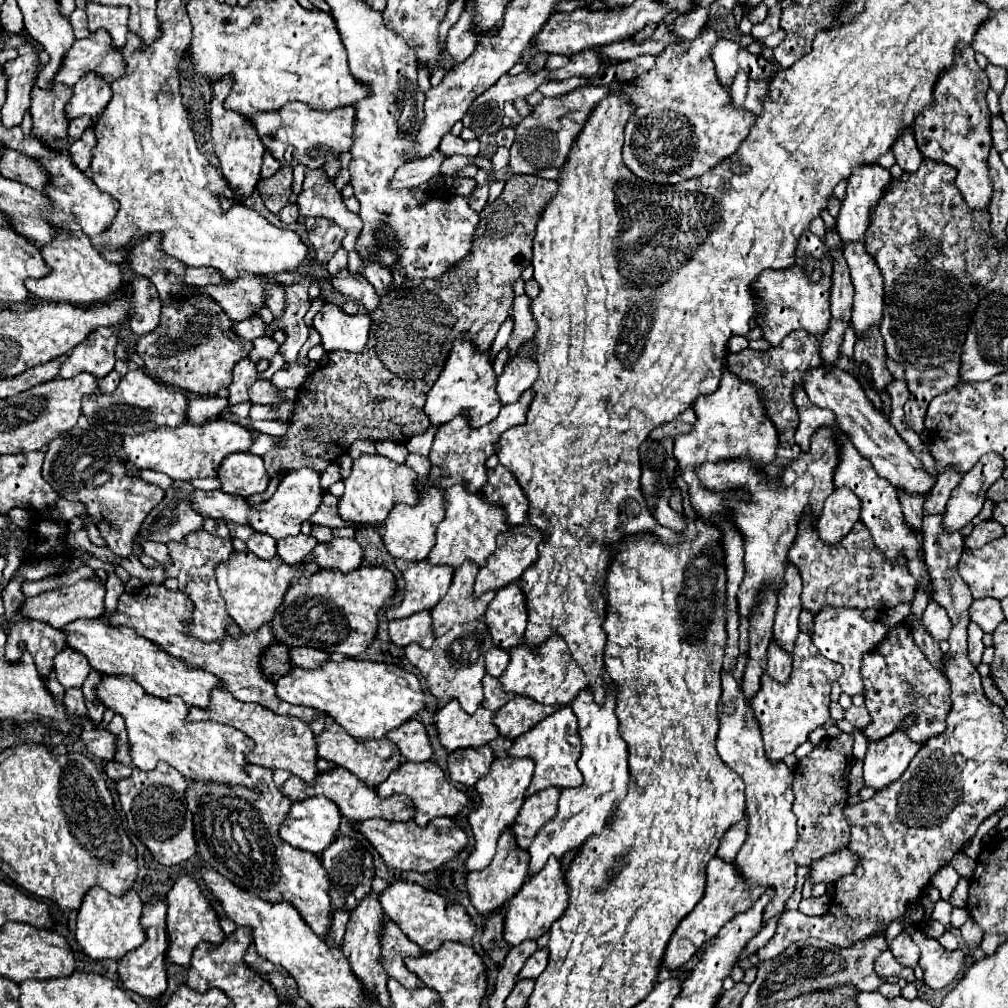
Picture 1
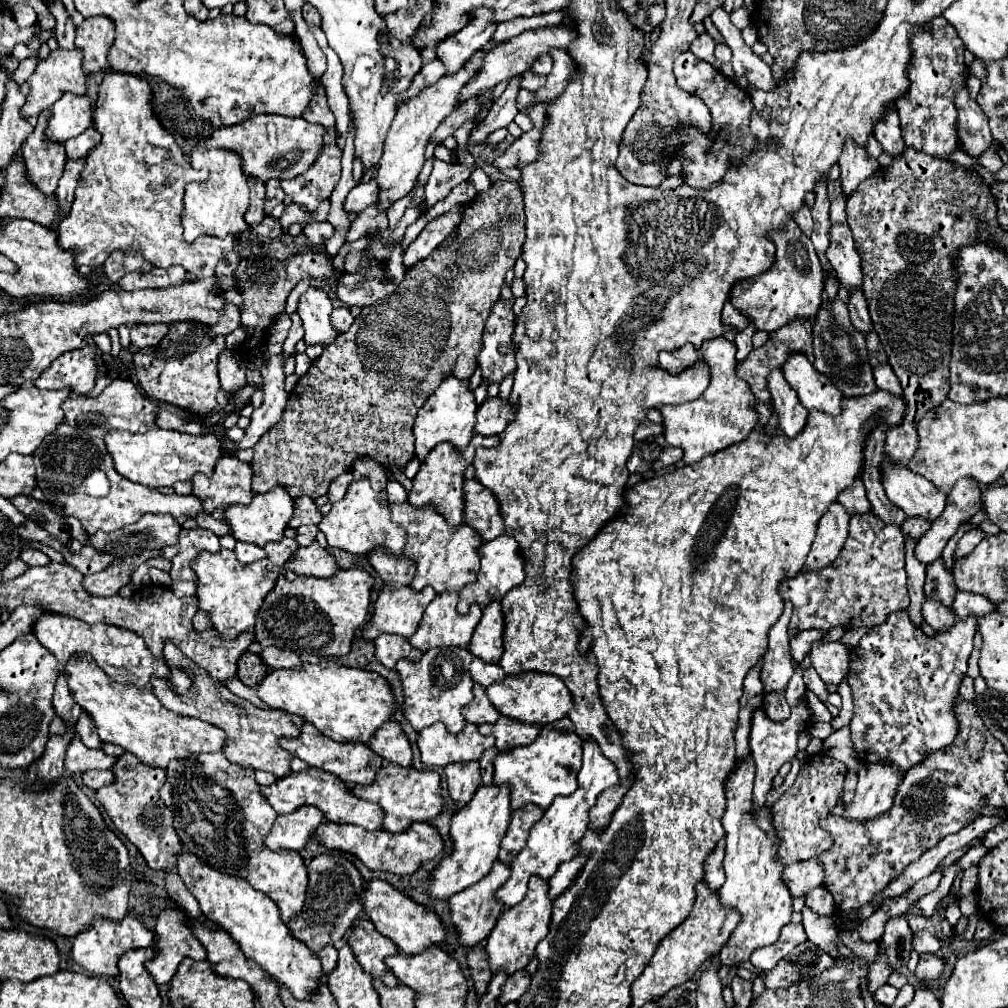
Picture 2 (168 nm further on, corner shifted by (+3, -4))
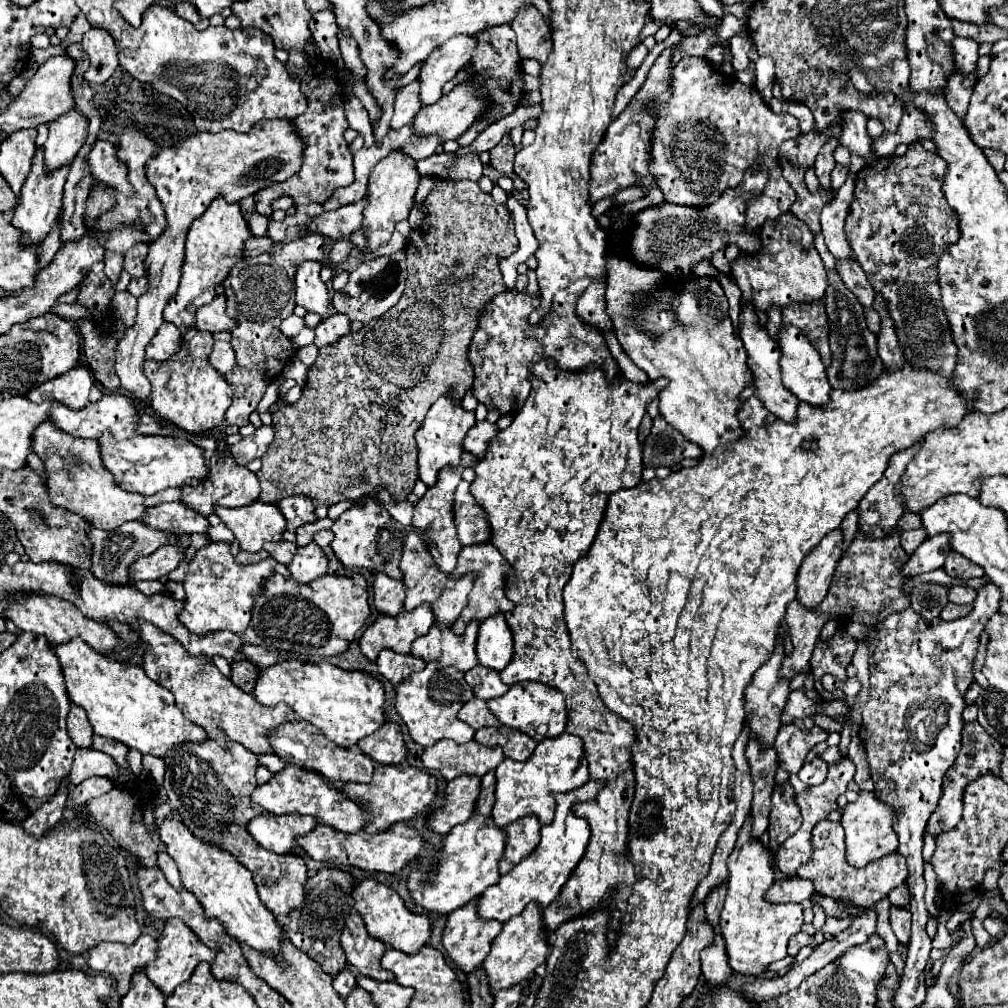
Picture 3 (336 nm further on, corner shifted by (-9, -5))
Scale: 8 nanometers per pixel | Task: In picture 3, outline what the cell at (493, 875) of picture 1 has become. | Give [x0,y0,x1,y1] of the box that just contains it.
[442,901,502,973]

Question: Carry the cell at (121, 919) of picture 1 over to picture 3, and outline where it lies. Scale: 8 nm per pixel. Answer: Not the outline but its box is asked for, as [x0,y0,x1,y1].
[88,935,158,997]

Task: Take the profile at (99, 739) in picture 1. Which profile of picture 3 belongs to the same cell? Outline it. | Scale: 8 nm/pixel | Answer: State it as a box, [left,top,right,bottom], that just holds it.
[68,749,118,785]

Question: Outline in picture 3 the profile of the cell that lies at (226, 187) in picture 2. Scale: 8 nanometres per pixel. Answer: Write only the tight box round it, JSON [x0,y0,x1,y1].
[164,197,250,331]

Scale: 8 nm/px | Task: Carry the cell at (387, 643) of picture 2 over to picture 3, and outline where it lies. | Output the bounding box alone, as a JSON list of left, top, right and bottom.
[378,649,426,685]

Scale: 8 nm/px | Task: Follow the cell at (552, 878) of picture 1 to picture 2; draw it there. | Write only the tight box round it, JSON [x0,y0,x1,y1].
[486,876,552,972]

